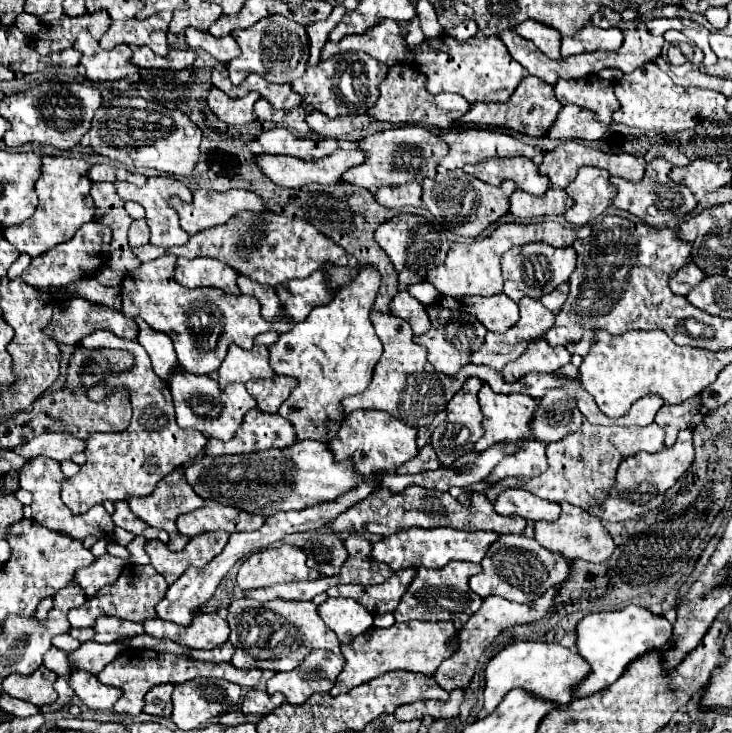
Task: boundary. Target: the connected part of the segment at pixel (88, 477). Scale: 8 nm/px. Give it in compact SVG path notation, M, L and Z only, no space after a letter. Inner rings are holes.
M93 331L81 341L81 345L87 349L129 349L135 355L135 367L131 371L107 377L105 383L99 383L87 391L89 399L98 403L113 392L115 385L125 385L131 393L133 419L121 433L97 433L87 439L87 463L79 469L77 475L61 483L61 499L73 515L83 515L93 505L103 503L105 499L125 501L129 497L151 495L155 485L165 475L197 457L207 443L207 437L203 433L179 429L169 387L153 373L149 355L137 341L119 339L109 331Z

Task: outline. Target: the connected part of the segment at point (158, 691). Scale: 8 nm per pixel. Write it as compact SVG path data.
M173 685L153 687L153 689L147 693L143 711L149 713L149 715L169 717L171 711L173 711L173 705L171 705L171 693L173 693Z

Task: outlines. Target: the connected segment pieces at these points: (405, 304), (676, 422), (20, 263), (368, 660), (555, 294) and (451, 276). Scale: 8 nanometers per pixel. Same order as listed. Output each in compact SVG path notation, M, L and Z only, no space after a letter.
M401 291L401 293L397 293L393 297L391 313L395 313L401 319L405 319L411 325L413 333L423 333L431 325L425 307L415 297L411 297L407 291Z
M691 397L687 403L681 403L681 405L663 405L659 409L659 415L655 417L655 423L659 427L665 429L665 445L671 447L677 439L677 433L681 429L687 429L691 427L691 419L699 413L699 405L701 405L701 399L699 397Z
M19 255L19 259L9 267L9 279L19 277L29 267L29 263L31 263L31 257L29 255Z
M411 621L411 623L395 623L389 629L371 627L369 631L361 633L355 641L341 645L341 653L347 659L347 665L339 679L335 681L335 687L329 691L333 697L351 691L353 687L359 687L387 671L405 669L413 673L423 673L425 677L433 677L435 669L441 665L443 659L451 657L459 645L453 641L457 637L457 629L451 621L447 623L429 623L429 621Z
M563 283L563 285L559 285L555 291L551 291L549 295L545 295L545 297L541 299L541 303L543 303L551 313L559 313L561 307L563 307L563 303L565 303L565 299L567 299L567 293L569 293L569 283Z
M543 221L543 223L533 223L533 225L515 225L515 223L507 223L507 225L499 225L491 237L485 237L481 241L473 241L473 243L463 243L463 247L459 249L449 249L447 253L447 261L435 269L431 269L427 273L427 281L441 293L447 297L467 297L467 295L495 295L501 293L501 255L505 251L509 251L515 245L525 245L525 243L549 243L553 247L569 247L573 245L575 239L585 237L583 229L569 229L563 227L559 223L551 223L551 221Z

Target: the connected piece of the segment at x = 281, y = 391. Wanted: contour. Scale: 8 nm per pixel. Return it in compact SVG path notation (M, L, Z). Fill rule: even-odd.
M273 377L273 379L259 379L245 383L249 395L257 401L259 411L263 413L277 413L281 403L287 399L291 389L295 387L295 379L291 377Z

